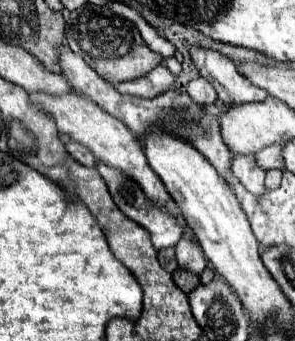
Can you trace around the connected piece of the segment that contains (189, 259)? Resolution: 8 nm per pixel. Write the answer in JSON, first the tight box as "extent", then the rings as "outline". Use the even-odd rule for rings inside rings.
{"extent":[177,236,207,274],"outline":[[[183,236],[177,246],[177,262],[181,268],[193,272],[193,274],[201,274],[207,266],[207,260],[205,260],[205,254],[201,250],[201,246],[191,238],[191,236]]]}

